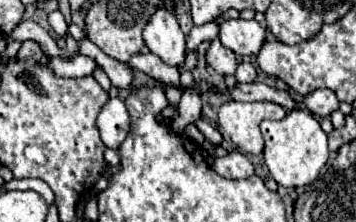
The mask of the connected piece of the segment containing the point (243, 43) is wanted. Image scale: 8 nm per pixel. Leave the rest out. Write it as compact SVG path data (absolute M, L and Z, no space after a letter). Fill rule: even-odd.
M230 19L220 25L220 39L222 45L232 49L236 55L258 55L266 41L266 27L256 19Z

